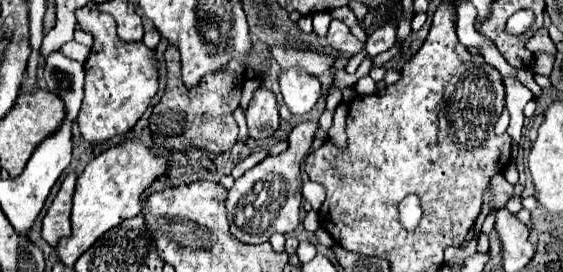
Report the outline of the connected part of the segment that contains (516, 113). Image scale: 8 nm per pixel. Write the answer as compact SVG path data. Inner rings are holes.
M505 78L503 82L505 82L505 90L507 90L507 110L511 114L511 124L507 128L507 132L513 138L513 154L511 156L517 158L517 144L519 144L523 122L525 122L524 108L525 104L533 98L533 94L517 78Z

